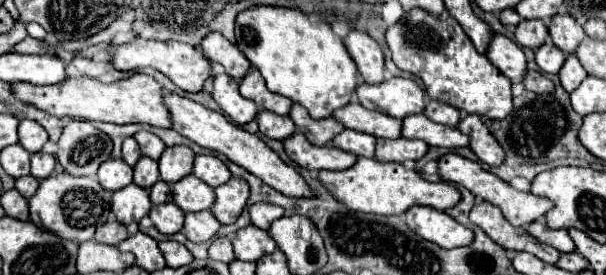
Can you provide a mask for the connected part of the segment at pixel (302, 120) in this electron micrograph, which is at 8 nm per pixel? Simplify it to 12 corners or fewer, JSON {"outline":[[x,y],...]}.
{"outline":[[300,103],[290,119],[314,145],[326,145],[344,125],[336,119],[312,119]]}

